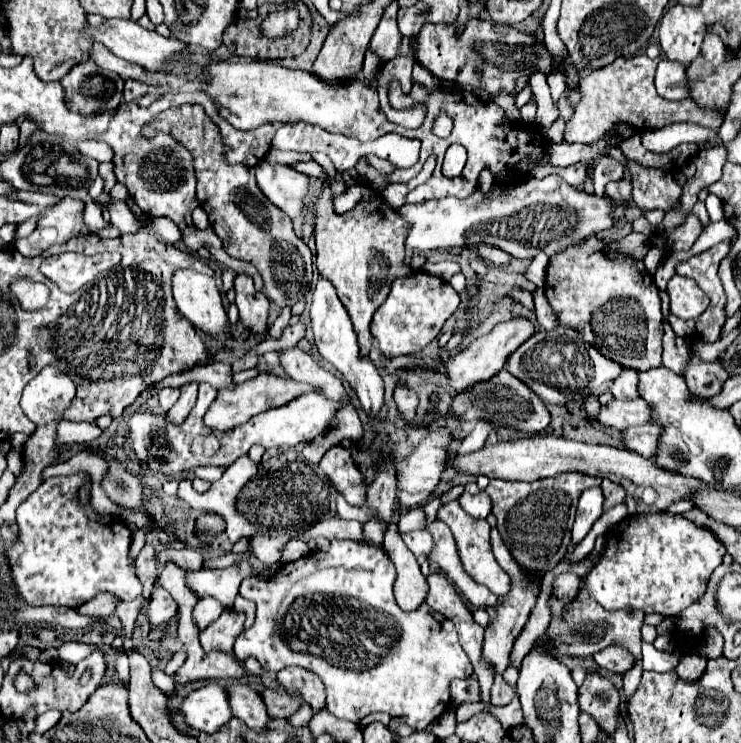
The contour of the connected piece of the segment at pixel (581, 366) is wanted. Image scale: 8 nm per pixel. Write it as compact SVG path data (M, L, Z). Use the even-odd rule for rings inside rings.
M557 326L549 332L535 332L521 348L517 348L509 356L507 368L515 378L525 382L543 402L565 404L569 400L581 400L589 394L595 394L601 384L605 384L607 380L615 380L615 376L621 372L621 366L601 356L603 354L599 350L581 340L579 332Z

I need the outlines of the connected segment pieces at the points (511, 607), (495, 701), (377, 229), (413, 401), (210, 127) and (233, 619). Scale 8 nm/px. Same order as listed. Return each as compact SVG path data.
M497 528L491 530L491 546L493 546L493 554L495 554L495 560L499 562L499 566L511 576L511 590L509 594L501 600L501 604L495 608L495 616L489 620L489 626L485 630L495 630L495 632L487 632L485 634L485 642L483 642L483 658L485 662L493 664L493 670L495 674L503 674L505 668L509 666L509 652L513 648L513 642L515 638L519 636L519 632L523 630L529 614L533 612L535 608L535 602L537 602L537 596L539 596L539 590L541 590L541 578L531 578L529 574L525 574L525 570L521 570L521 566L517 566L517 562L513 562L513 556L509 554L509 548L503 544Z
M495 676L493 688L491 688L491 704L493 706L507 706L515 696L515 688L509 686L503 676Z
M337 172L335 178L327 178L323 190L315 202L315 250L317 250L317 272L321 278L333 282L339 300L347 308L353 328L359 336L363 354L369 354L371 332L369 324L375 310L385 302L395 278L407 276L411 268L405 260L405 234L409 226L383 198L361 200L353 210L337 214L333 210L333 196L345 192L345 182Z
M395 386L393 400L395 400L397 408L401 410L401 416L405 420L411 420L415 410L417 410L417 394L411 388L407 388L407 386Z
M197 104L169 108L161 112L155 122L145 126L145 130L141 130L145 138L153 138L153 134L157 132L177 138L177 142L181 142L181 146L185 146L193 154L199 204L209 214L211 228L221 238L223 248L229 252L229 256L243 262L251 262L257 268L265 282L265 294L277 308L287 308L303 300L311 290L313 282L309 246L295 236L291 218L277 206L267 202L267 198L261 194L255 182L253 168L225 164L219 128L211 122L203 108Z
M225 610L217 622L213 622L207 630L199 634L199 642L205 652L211 650L221 650L231 654L233 652L233 642L235 638L243 632L245 624L245 614L235 612L235 610Z

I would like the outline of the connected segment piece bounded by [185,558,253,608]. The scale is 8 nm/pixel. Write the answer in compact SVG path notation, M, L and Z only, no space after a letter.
M243 558L241 566L229 566L229 568L201 568L197 572L185 574L185 584L189 590L193 590L199 598L213 596L217 598L225 608L233 606L235 596L239 594L239 584L243 578L253 576L247 560Z

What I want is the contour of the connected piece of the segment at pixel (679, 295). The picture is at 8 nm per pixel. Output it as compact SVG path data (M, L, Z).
M673 276L669 280L667 294L671 300L671 312L683 320L695 320L709 306L707 294L699 288L699 284L693 278L687 276Z

